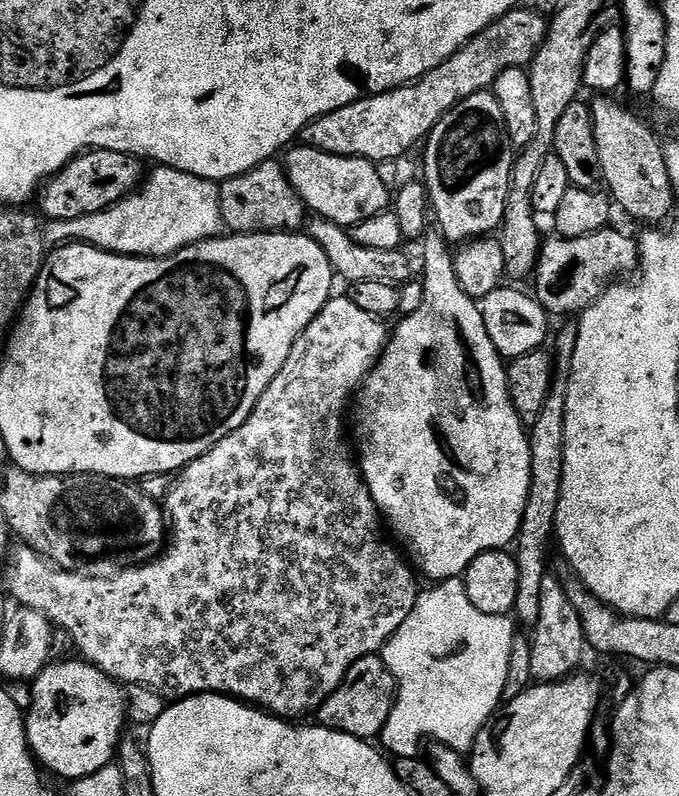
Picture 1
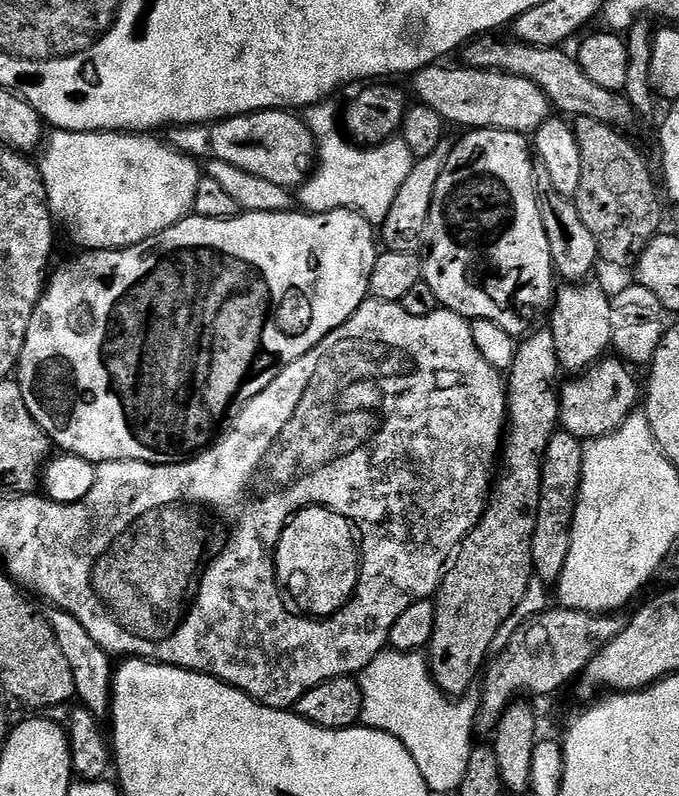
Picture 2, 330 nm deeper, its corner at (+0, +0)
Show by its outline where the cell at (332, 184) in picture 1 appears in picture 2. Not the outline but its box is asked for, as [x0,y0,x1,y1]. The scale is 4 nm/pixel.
[167,108,316,190]

